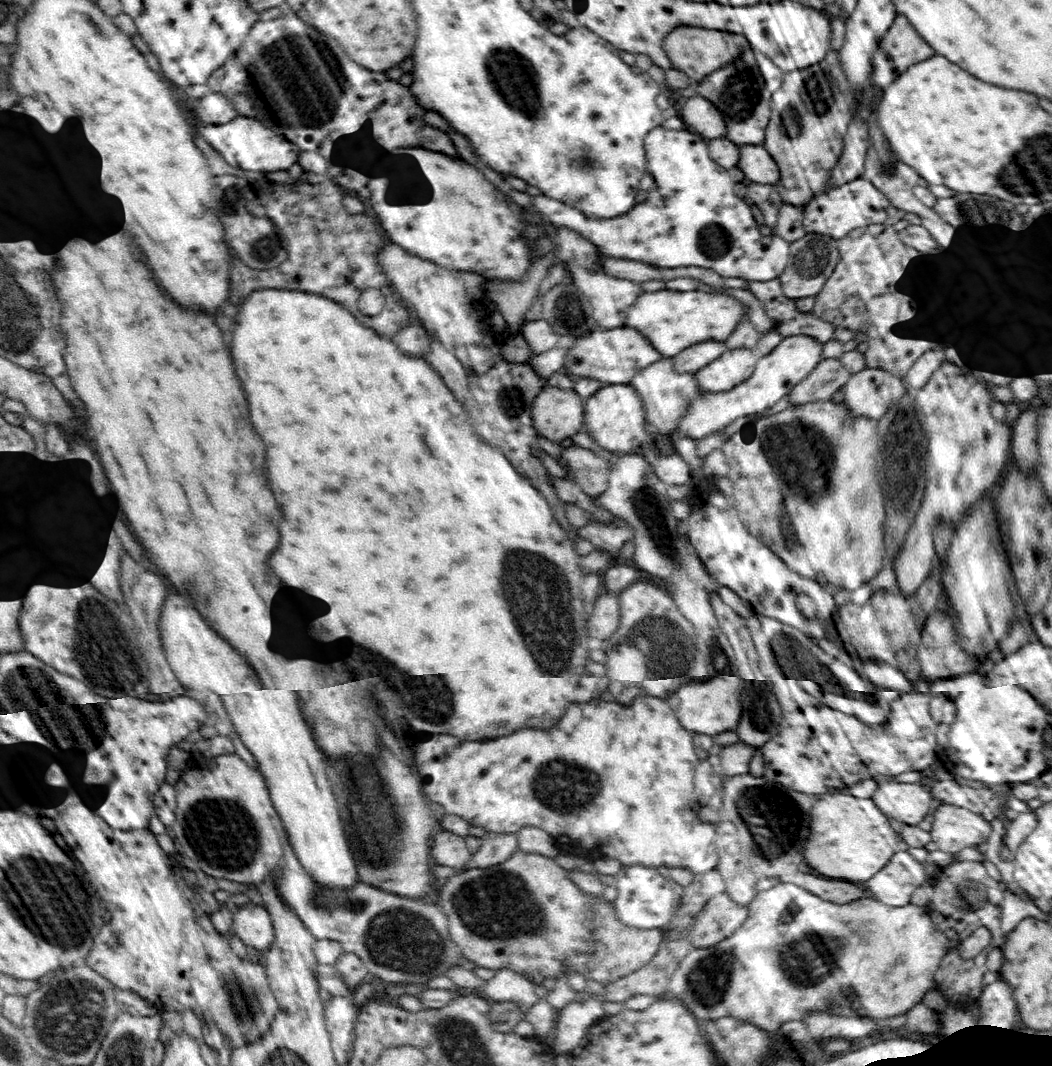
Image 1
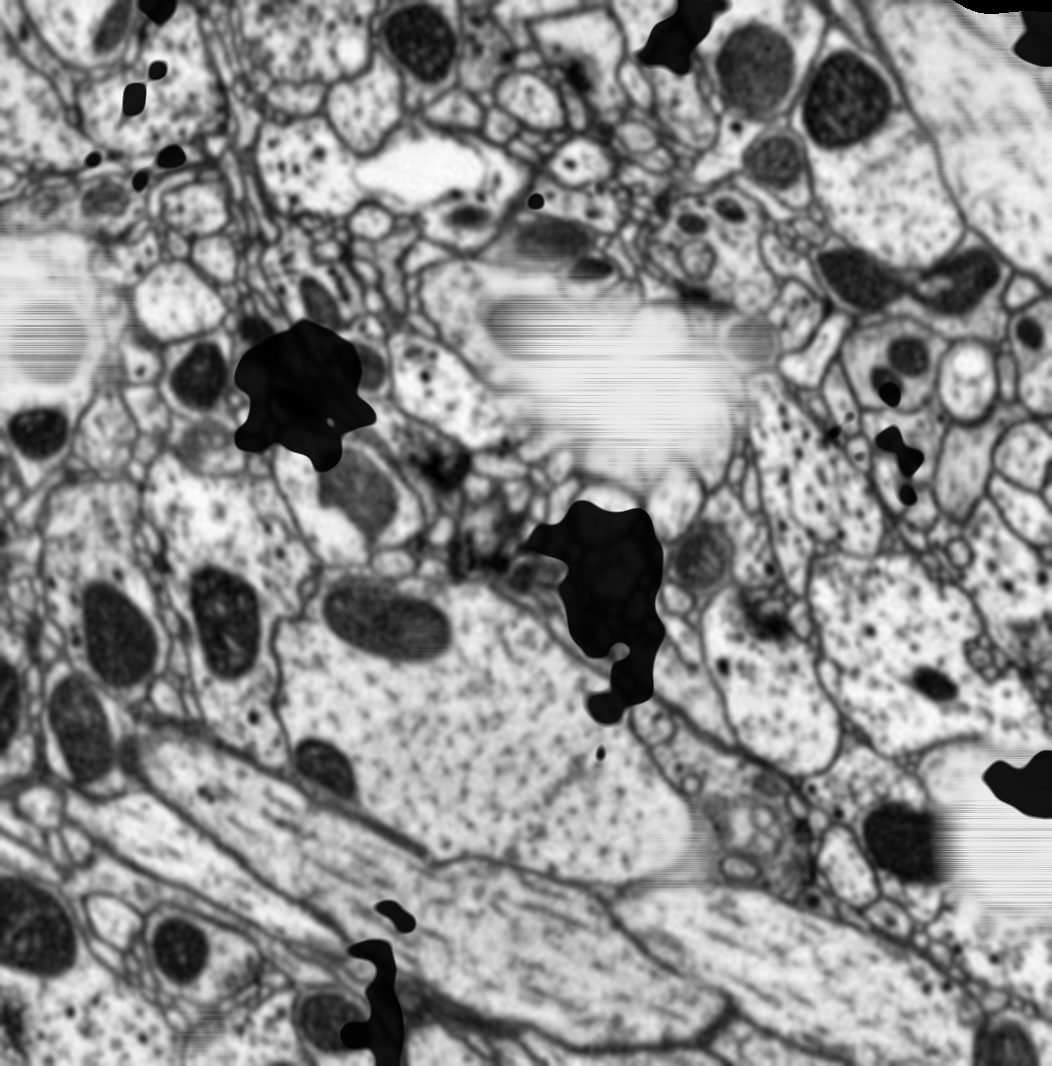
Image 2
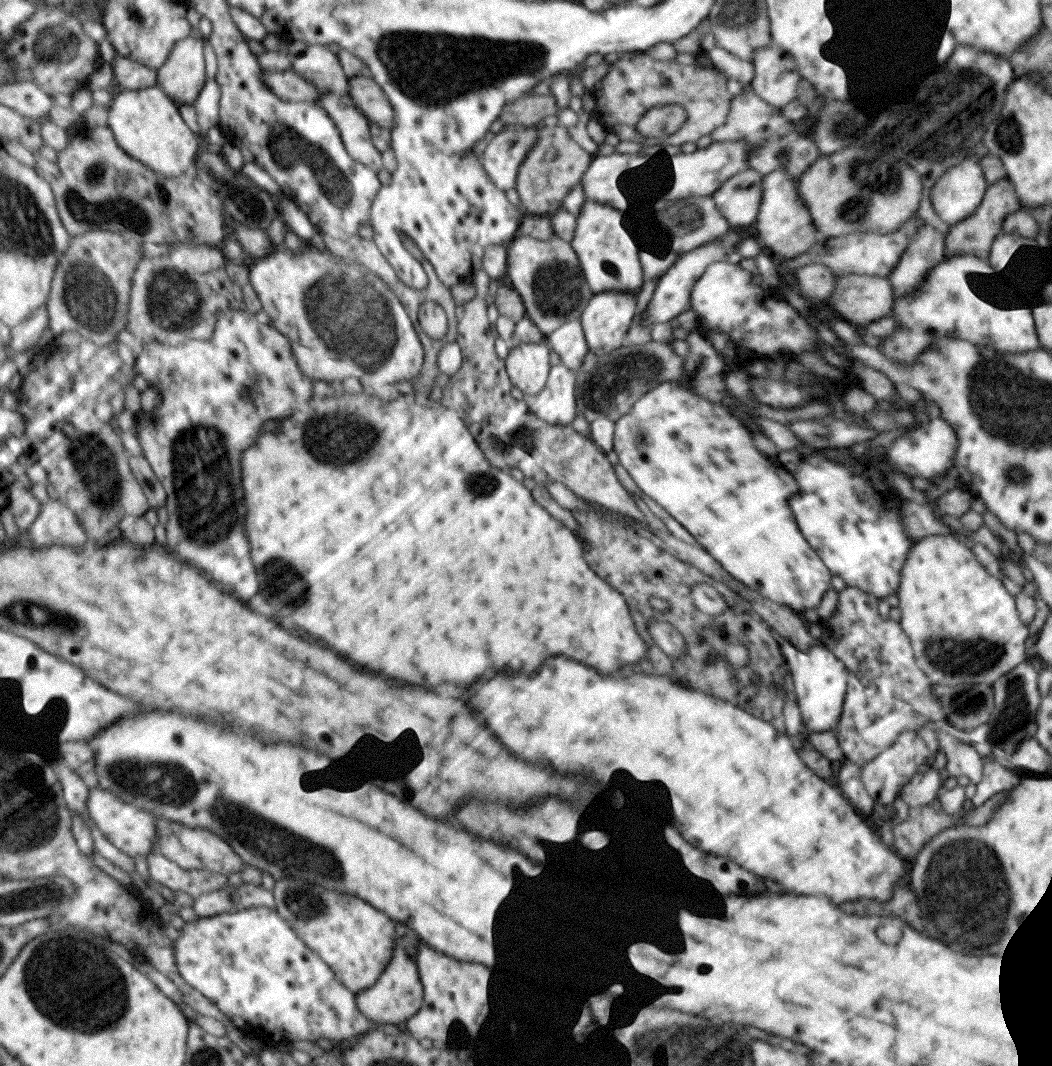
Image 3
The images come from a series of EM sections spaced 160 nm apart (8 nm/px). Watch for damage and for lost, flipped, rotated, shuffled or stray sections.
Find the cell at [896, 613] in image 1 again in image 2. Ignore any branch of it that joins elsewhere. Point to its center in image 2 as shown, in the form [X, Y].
[384, 256]

